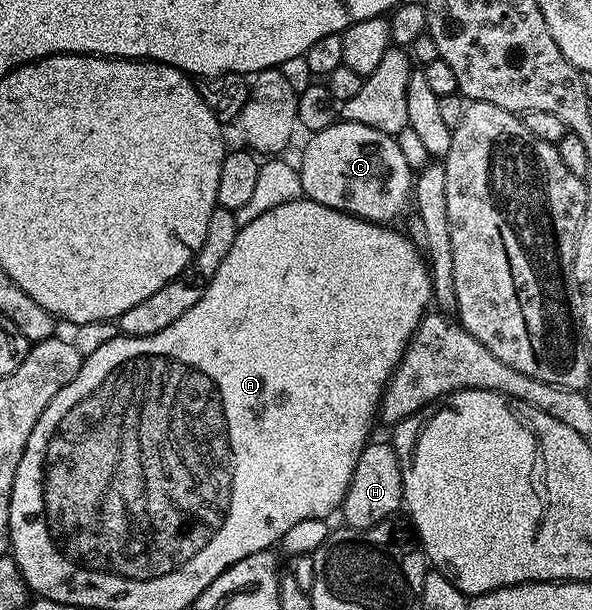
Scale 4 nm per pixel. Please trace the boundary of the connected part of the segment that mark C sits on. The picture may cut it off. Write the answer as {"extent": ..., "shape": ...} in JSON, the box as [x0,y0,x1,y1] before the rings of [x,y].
{"extent":[299,119,415,223],"shape":[[[338,119],[331,127],[312,134],[308,140],[299,160],[301,191],[308,200],[361,217],[364,221],[393,223],[396,217],[406,216],[405,208],[410,208],[413,195],[415,171],[407,159],[403,159],[403,151],[399,151],[394,134],[375,131],[375,127],[363,127],[363,123]]]}

